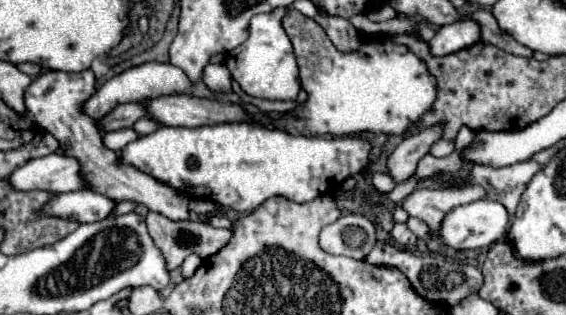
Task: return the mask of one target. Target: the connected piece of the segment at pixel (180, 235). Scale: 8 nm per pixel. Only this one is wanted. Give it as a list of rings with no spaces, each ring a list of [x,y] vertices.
[[[148,213],[146,217],[146,225],[148,225],[148,233],[154,241],[154,245],[162,251],[164,259],[166,259],[166,267],[168,271],[178,269],[184,259],[192,253],[196,253],[200,259],[208,259],[212,255],[216,255],[230,239],[232,239],[232,229],[216,229],[210,223],[200,223],[200,221],[170,221],[168,217],[160,215],[160,213]]]

